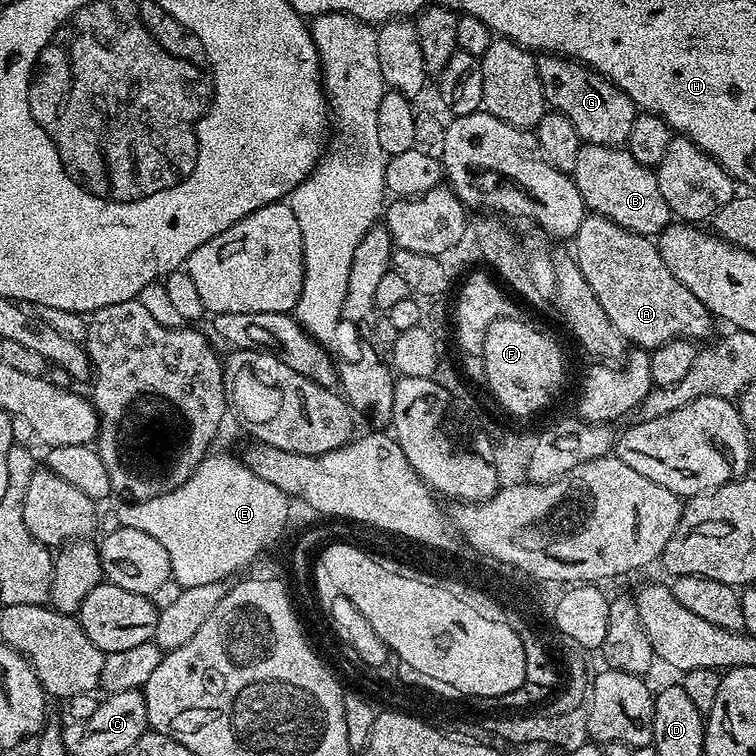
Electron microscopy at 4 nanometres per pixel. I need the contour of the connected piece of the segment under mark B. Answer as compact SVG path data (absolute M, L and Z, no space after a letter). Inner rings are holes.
M581 143L578 163L570 175L589 213L610 218L618 226L649 238L658 237L673 223L670 206L666 206L666 198L662 198L662 190L658 190L655 171L649 165L635 160L627 147L611 148L601 144Z

